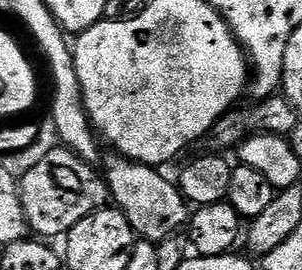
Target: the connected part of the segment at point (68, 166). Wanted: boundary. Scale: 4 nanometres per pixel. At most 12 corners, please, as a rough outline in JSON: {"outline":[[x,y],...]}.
{"outline":[[49,151],[19,181],[34,236],[110,206],[98,168]]}

